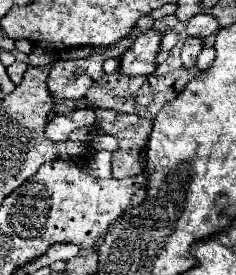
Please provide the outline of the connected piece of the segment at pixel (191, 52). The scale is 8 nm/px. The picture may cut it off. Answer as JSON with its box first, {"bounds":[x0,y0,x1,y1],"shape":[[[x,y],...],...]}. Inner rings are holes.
{"bounds":[181,36,203,68],"shape":[[[187,36],[185,44],[183,44],[183,48],[181,48],[181,60],[183,60],[183,66],[185,66],[185,68],[195,66],[195,60],[197,60],[201,48],[203,48],[203,40],[201,40],[201,38]]]}

